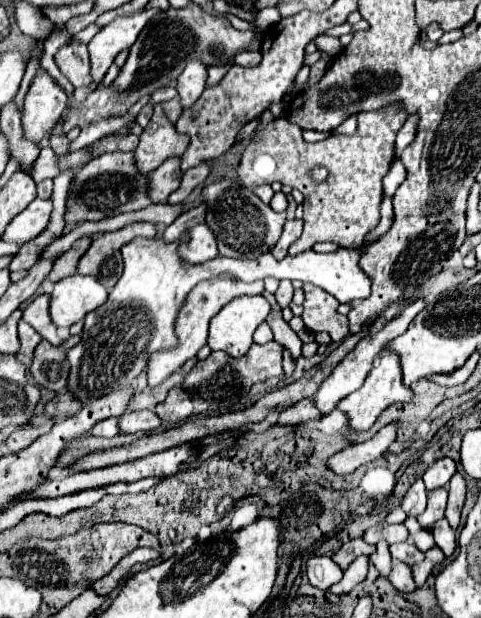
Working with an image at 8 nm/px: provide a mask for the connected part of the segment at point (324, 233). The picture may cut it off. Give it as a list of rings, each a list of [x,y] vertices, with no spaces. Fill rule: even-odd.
[[[400,105],[386,107],[384,111],[370,111],[358,115],[358,131],[354,135],[330,135],[318,143],[306,143],[300,127],[286,117],[274,119],[266,129],[256,131],[250,145],[242,155],[238,169],[240,183],[256,187],[262,183],[280,181],[296,187],[304,195],[304,233],[288,249],[288,255],[298,255],[312,249],[318,241],[340,243],[340,247],[360,247],[368,231],[380,223],[382,203],[382,177],[394,159],[394,139],[404,125],[406,115]],[[316,165],[326,165],[330,177],[316,185],[310,170]]]

